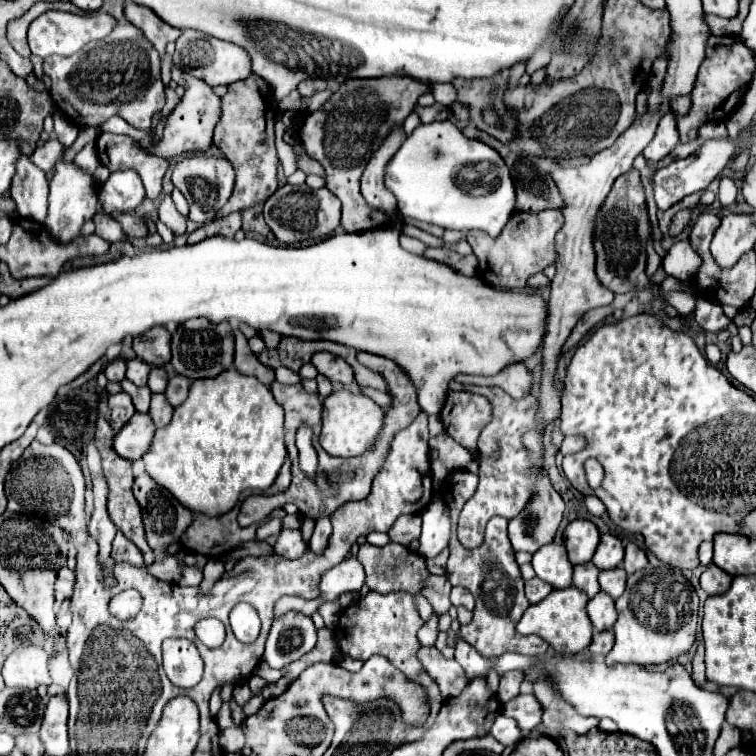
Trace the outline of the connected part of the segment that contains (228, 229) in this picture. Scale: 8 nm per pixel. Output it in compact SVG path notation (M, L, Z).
M233 211L223 219L215 219L203 225L203 239L213 237L213 235L225 235L225 237L235 237L235 233L241 229L241 213L243 211Z

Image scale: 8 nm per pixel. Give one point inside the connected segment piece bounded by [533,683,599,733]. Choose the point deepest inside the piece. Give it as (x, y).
(556, 715)

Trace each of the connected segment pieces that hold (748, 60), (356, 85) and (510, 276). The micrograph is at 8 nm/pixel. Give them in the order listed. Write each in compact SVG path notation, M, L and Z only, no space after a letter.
M709 37L707 43L707 53L705 53L705 63L701 63L699 73L697 73L697 83L693 87L693 107L687 117L681 117L677 121L677 129L681 133L681 141L693 141L697 137L699 125L705 121L721 121L727 115L733 113L733 109L739 105L743 99L755 71L755 59L753 53L743 45L739 37Z
M409 77L349 79L339 85L339 89L333 91L333 95L317 111L305 117L299 131L301 145L311 159L323 165L327 189L341 199L341 225L347 233L367 231L377 225L389 225L383 215L369 211L369 205L359 193L359 179L371 155L381 147L381 143L395 127L403 125L405 117L417 105L417 99L425 93L431 93L431 85Z
M561 211L541 213L513 213L499 237L489 237L483 231L469 231L467 241L479 259L479 275L497 291L515 291L527 287L527 279L541 273L555 263L555 235L561 231L565 219Z

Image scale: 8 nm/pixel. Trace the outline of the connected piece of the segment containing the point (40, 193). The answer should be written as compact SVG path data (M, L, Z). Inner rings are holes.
M21 159L21 163L17 165L17 175L13 177L11 183L11 197L15 199L17 213L21 217L39 223L45 221L47 217L45 203L49 203L47 201L49 181L41 169L29 163L29 159Z

